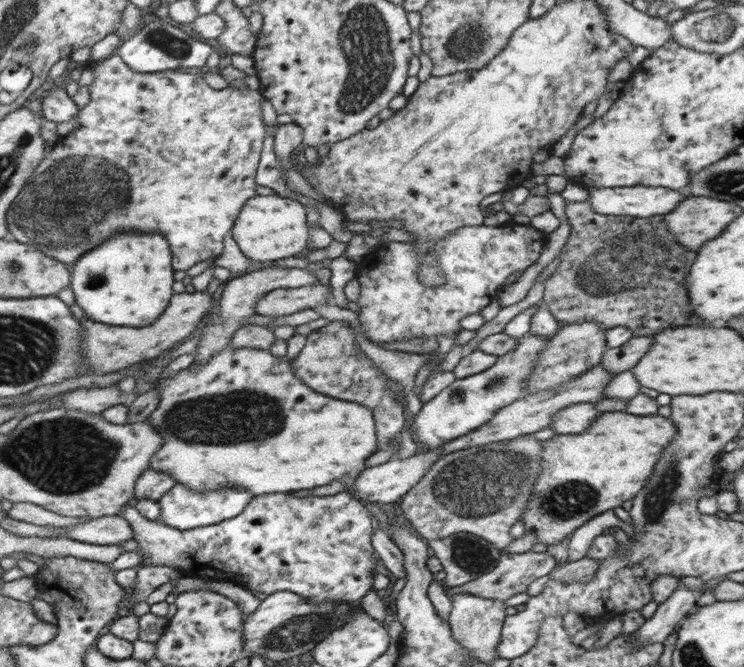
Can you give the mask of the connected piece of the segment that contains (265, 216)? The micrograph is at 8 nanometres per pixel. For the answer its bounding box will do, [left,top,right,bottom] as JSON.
[233,196,307,262]

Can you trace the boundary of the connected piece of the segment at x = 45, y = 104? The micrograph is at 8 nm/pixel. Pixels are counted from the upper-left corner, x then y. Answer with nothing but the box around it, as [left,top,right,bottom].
[41,84,81,124]

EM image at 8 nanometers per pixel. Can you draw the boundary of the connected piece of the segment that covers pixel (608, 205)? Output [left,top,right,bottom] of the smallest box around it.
[586,185,681,218]

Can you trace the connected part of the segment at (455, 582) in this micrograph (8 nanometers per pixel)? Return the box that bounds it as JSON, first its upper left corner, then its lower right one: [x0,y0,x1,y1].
[426,533,501,587]

